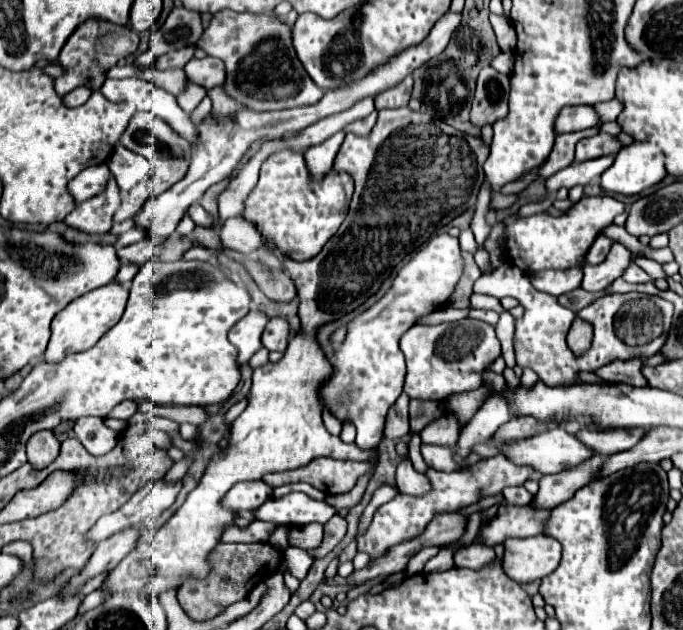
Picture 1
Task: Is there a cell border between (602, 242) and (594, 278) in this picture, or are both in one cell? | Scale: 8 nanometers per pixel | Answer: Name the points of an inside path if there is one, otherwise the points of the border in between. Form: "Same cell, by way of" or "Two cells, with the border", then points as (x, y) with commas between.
Two cells, with the border (585, 262), (589, 262), (590, 264), (602, 263), (607, 258), (609, 251), (612, 249), (612, 246), (614, 245), (614, 242)

